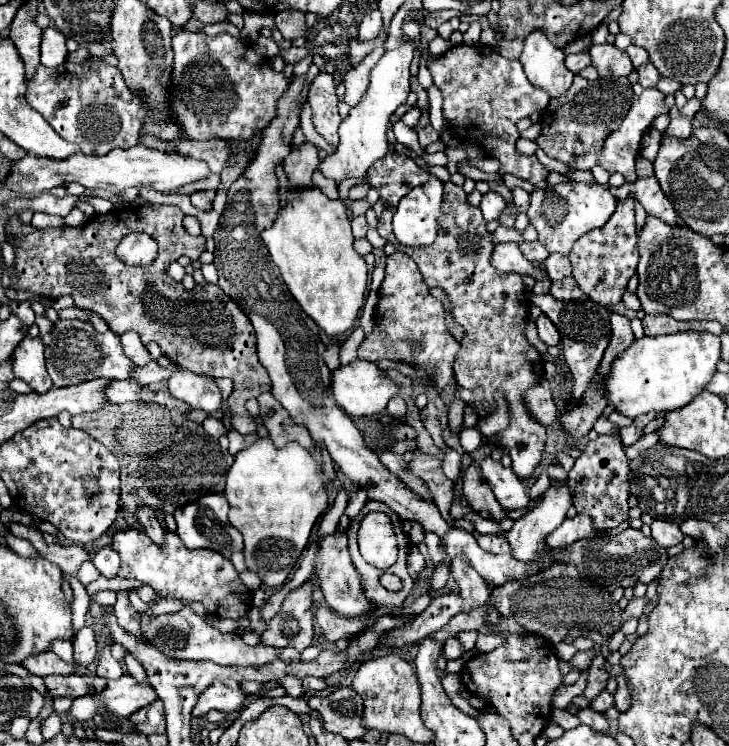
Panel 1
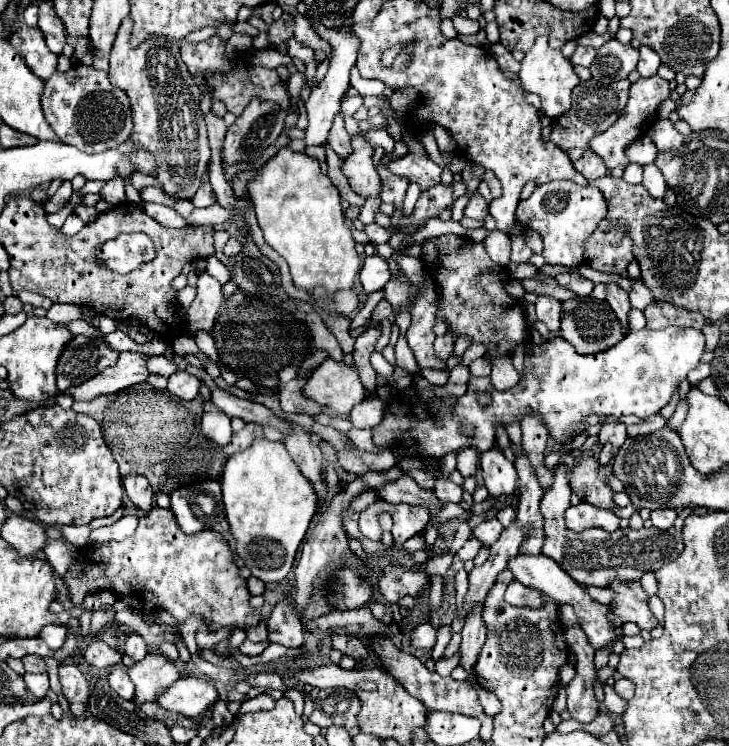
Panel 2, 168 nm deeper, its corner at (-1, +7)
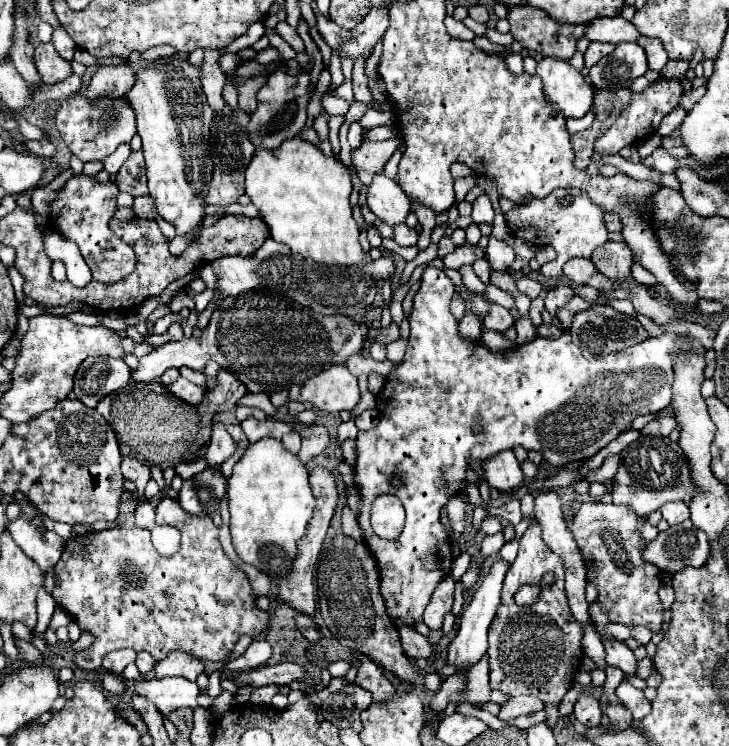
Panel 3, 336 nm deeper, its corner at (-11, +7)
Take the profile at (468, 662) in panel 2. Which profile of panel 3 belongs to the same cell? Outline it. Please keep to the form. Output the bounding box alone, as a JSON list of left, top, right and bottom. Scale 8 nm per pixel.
[468,657,490,707]

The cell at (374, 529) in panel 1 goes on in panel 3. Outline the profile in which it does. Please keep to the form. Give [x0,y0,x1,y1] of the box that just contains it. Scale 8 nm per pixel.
[354,267,684,627]

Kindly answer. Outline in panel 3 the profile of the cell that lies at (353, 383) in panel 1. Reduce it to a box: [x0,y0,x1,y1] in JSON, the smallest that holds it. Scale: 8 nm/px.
[296,365,360,413]

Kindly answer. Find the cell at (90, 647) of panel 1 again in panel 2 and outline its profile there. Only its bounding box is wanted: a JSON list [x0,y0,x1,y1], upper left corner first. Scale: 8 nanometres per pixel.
[84,641,122,669]

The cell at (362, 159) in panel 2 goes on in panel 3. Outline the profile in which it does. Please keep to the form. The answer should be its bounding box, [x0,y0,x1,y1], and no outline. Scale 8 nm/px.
[368,173,412,227]

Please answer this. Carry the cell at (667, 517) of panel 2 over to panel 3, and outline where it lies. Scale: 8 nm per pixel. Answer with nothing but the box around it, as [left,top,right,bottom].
[660,501,690,525]

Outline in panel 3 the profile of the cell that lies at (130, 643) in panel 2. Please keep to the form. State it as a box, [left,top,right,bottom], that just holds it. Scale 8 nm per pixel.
[136,653,156,675]

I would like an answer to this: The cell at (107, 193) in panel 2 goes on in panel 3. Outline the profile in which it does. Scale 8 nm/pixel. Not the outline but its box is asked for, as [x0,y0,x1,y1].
[132,195,158,219]

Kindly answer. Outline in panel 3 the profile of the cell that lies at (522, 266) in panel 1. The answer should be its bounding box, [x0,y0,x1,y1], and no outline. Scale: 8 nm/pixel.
[488,237,514,271]

